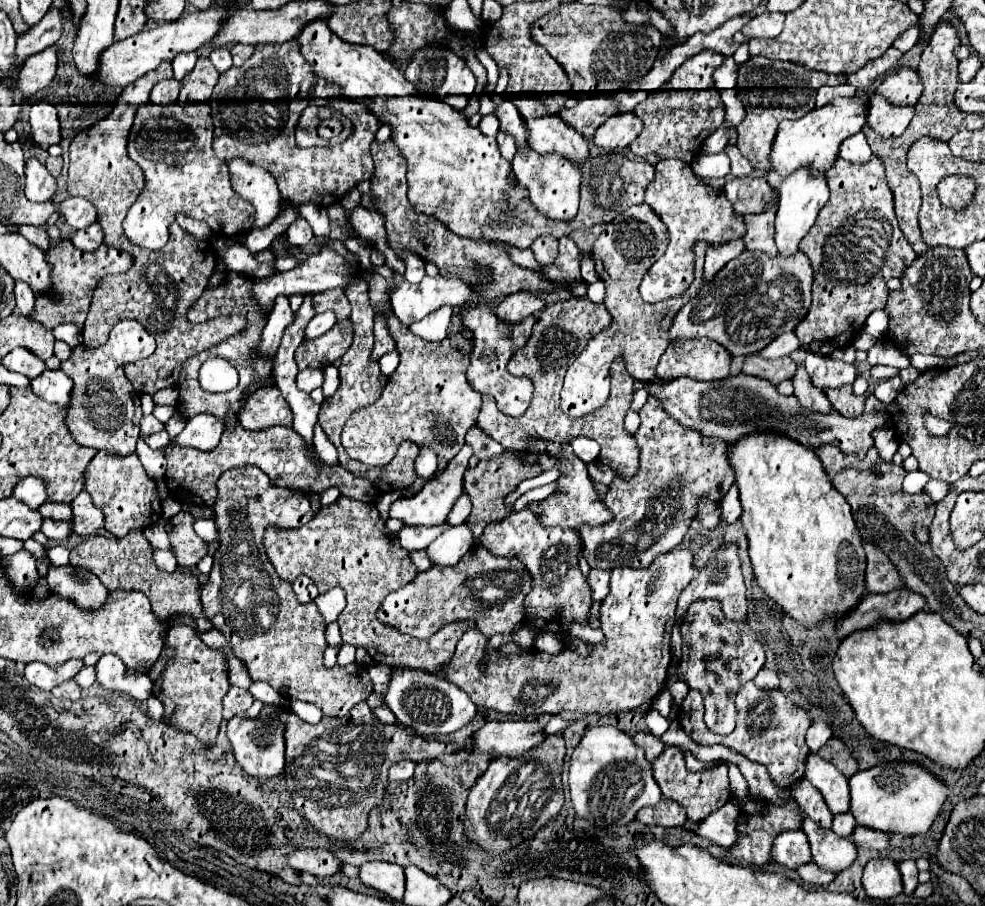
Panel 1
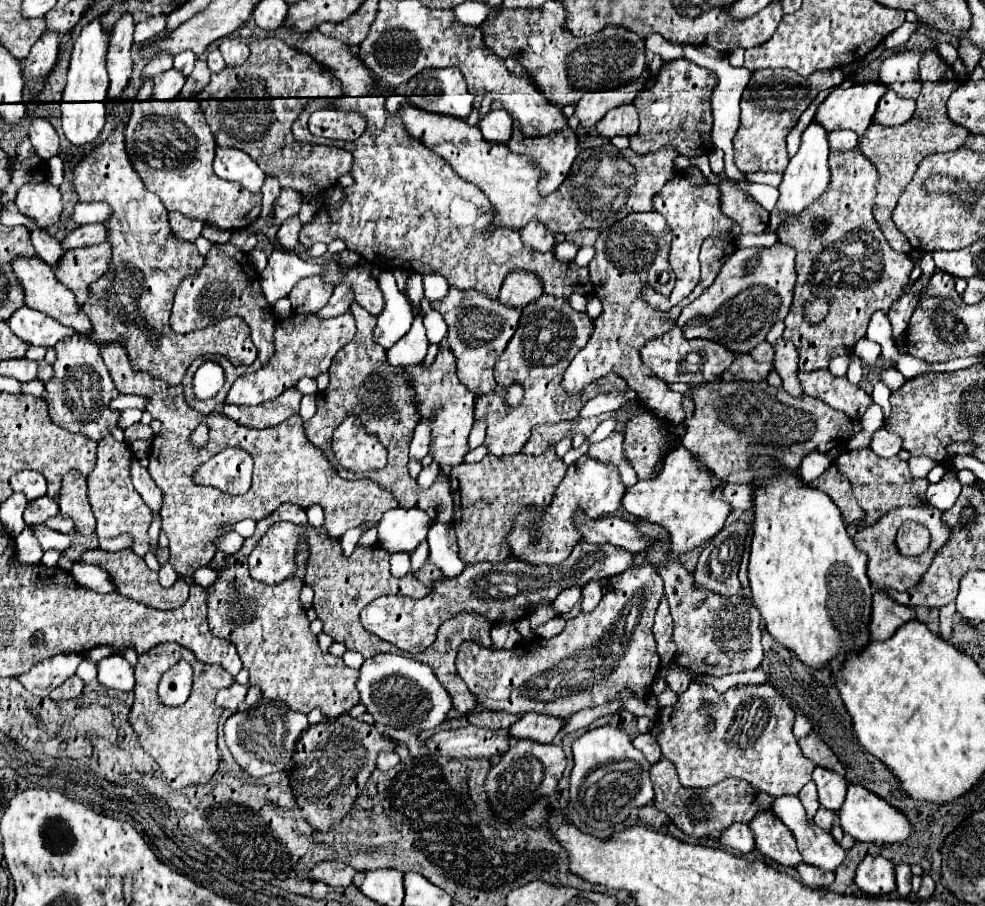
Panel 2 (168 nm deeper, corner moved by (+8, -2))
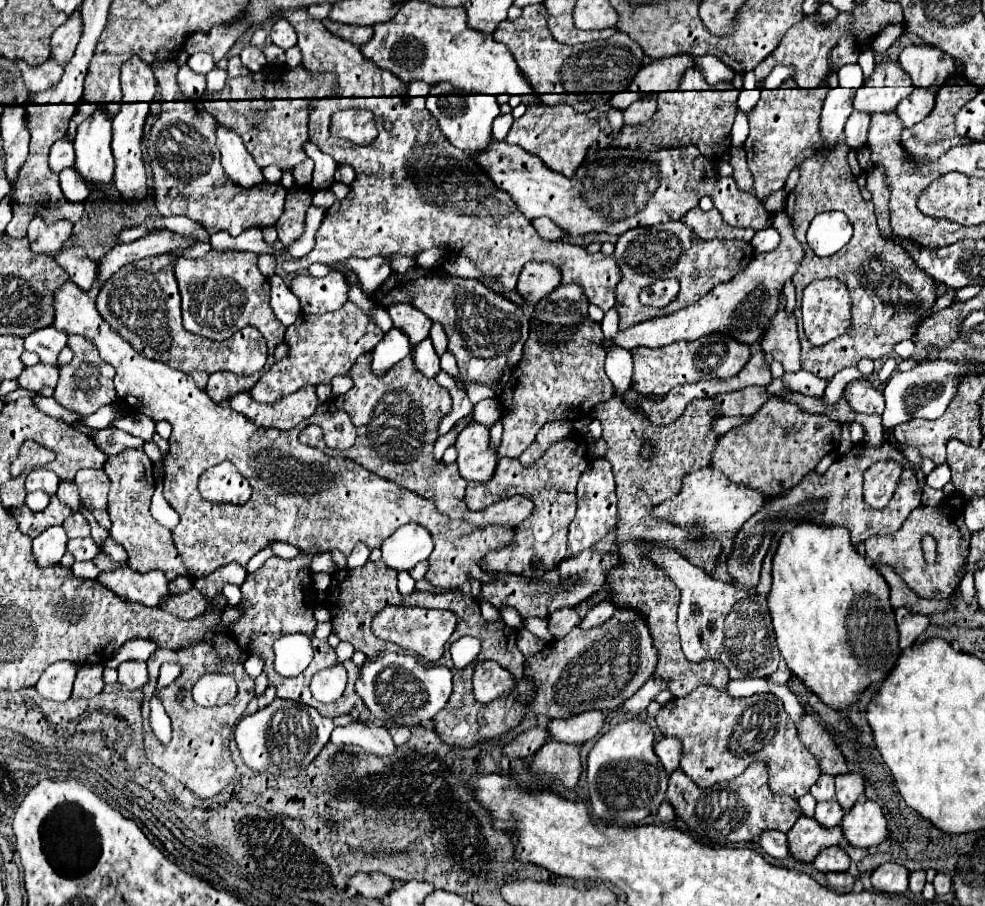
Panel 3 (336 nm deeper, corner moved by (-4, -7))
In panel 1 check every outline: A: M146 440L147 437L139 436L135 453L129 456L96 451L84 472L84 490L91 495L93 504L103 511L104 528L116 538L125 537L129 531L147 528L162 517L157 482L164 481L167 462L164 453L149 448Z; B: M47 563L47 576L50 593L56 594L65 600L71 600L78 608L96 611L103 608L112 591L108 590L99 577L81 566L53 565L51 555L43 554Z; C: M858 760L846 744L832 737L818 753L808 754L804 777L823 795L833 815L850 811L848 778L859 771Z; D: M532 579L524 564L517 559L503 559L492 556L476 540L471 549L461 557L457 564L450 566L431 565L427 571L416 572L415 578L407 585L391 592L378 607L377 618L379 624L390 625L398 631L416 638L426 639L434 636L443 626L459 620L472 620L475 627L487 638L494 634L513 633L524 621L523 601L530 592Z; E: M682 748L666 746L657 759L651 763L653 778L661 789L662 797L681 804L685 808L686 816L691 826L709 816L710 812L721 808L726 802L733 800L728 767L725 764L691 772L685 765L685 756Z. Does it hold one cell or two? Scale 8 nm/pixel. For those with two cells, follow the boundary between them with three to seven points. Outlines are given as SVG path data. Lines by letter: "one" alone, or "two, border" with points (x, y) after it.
A: two, border (136, 453), (146, 472), (156, 482)
B: one
C: two, border (817, 755), (830, 761), (847, 779)
D: one
E: one

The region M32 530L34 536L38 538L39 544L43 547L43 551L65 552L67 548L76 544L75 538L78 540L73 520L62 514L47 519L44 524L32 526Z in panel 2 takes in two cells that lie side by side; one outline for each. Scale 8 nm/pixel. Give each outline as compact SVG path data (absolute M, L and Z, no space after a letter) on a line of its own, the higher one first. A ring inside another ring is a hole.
M62 514L47 519L45 525L56 530L56 532L62 532L62 534L71 534L75 532L73 520Z
M38 524L32 526L34 536L38 538L39 544L43 547L43 551L56 550L58 552L65 552L67 548L73 547L78 540L77 534L62 534L62 532L56 532L52 528L49 528L44 524Z

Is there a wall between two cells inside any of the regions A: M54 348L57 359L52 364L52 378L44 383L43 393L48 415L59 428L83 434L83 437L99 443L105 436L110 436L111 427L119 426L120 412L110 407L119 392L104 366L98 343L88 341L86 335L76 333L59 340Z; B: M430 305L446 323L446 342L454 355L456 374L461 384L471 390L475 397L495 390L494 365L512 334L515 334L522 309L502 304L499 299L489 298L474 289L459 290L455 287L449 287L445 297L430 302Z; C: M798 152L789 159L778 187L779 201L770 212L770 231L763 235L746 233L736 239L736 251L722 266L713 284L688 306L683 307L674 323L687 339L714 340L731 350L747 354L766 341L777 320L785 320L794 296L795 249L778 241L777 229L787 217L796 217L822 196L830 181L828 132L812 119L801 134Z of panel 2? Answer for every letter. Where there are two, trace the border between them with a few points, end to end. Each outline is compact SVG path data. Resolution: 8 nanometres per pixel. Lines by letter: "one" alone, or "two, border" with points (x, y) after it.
A: one
B: one
C: two, border (777, 241), (770, 246), (739, 246), (737, 248)

